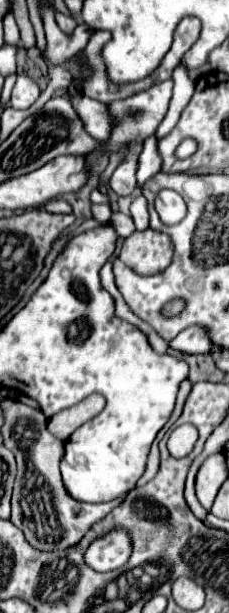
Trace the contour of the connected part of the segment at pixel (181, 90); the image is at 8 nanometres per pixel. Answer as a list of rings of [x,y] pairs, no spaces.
[[[179,65],[175,71],[173,71],[173,81],[175,81],[175,89],[173,89],[173,97],[171,97],[171,105],[169,105],[169,111],[165,115],[165,119],[161,121],[161,125],[157,127],[157,139],[161,139],[163,135],[167,135],[175,123],[179,121],[179,115],[181,111],[187,107],[189,99],[193,97],[195,91],[195,83],[189,79],[187,75],[187,69],[183,65]]]

